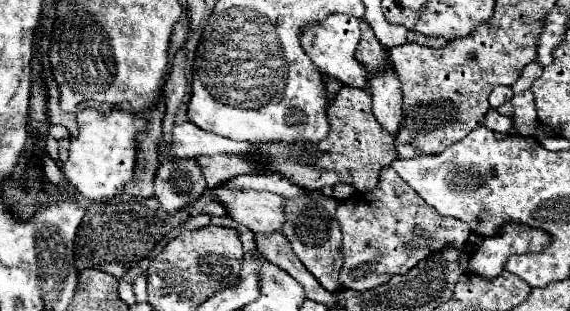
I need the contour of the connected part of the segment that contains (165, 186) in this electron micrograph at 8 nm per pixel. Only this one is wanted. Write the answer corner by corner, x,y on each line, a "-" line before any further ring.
197,159
163,161
155,173
155,197
165,211
177,211
201,197
205,177

